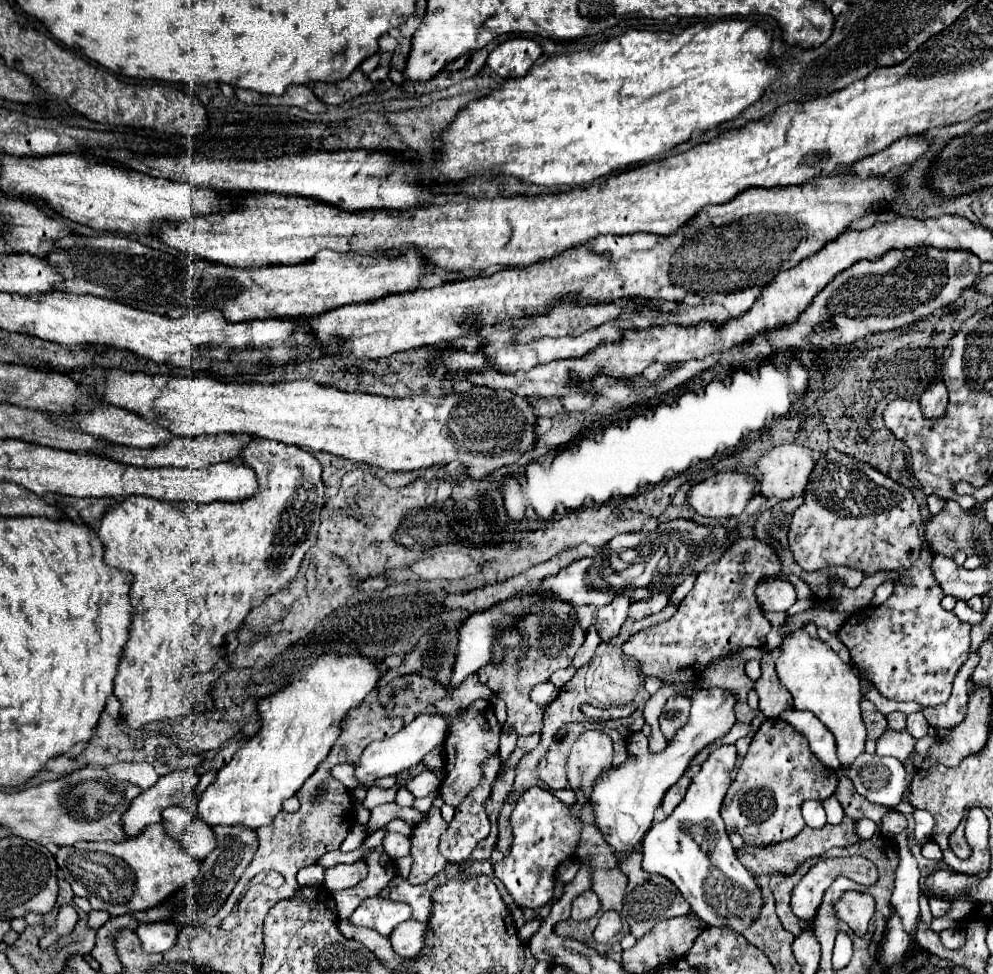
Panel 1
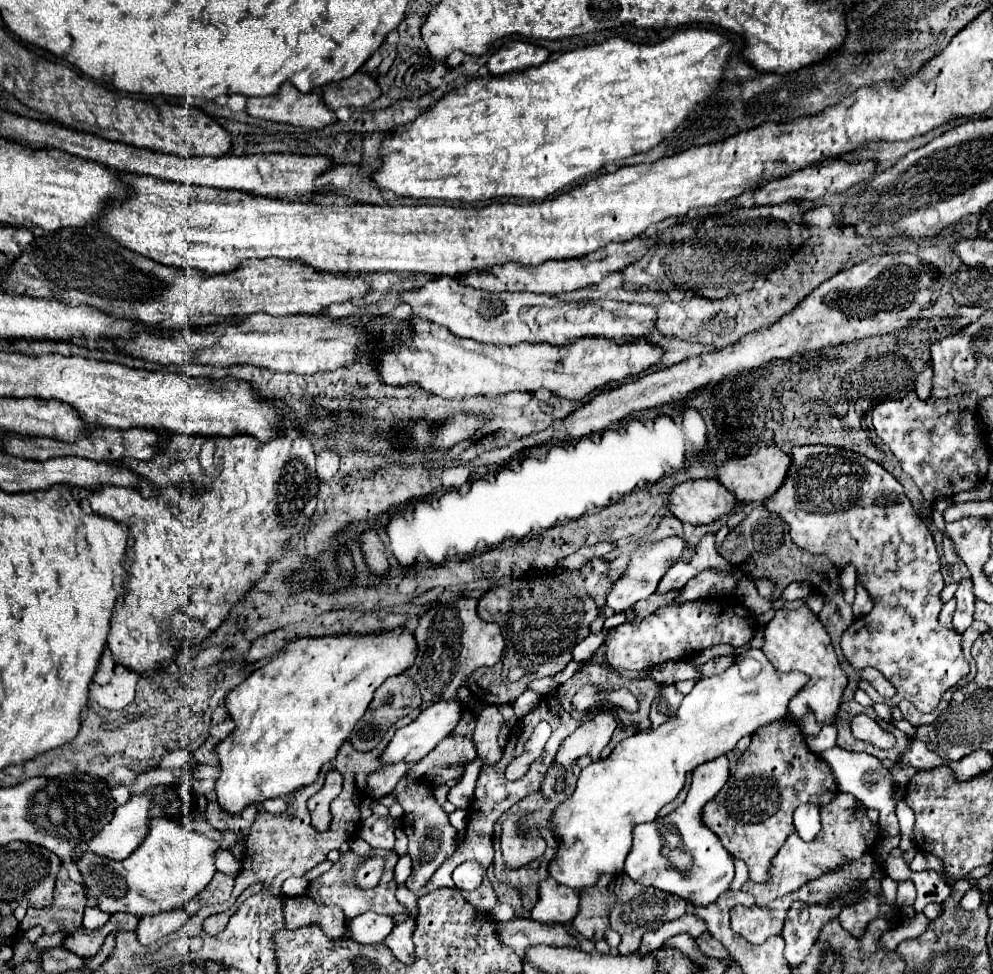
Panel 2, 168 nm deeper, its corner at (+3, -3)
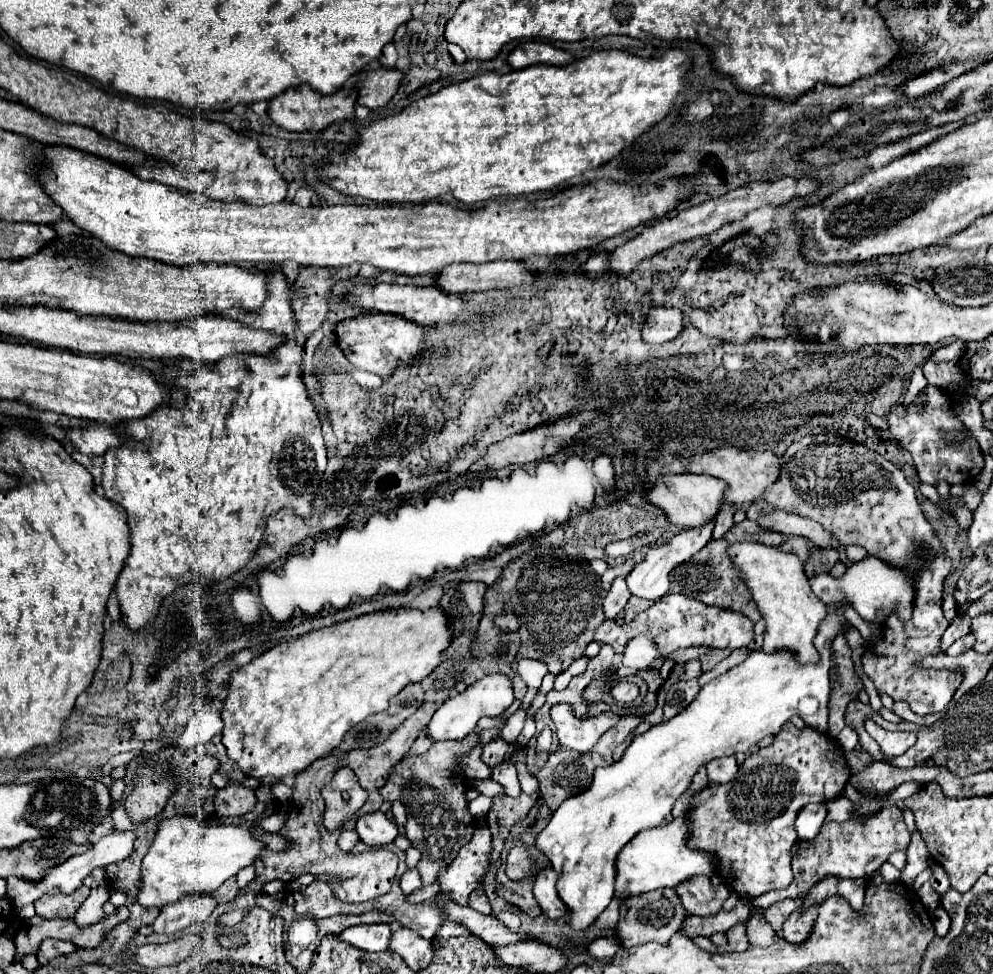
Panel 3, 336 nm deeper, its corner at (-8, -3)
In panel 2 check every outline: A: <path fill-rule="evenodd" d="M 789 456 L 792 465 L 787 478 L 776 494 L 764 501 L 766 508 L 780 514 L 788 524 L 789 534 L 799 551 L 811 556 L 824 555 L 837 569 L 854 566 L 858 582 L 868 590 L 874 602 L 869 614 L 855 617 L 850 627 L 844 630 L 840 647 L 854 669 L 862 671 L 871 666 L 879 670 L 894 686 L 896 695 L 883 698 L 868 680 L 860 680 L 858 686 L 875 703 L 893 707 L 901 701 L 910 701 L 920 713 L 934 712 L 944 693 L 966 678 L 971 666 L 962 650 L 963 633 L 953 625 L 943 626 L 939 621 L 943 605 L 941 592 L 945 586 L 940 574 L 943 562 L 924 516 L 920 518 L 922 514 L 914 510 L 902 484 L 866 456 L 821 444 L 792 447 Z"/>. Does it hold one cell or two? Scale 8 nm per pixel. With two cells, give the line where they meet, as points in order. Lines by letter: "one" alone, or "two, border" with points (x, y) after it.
A: one

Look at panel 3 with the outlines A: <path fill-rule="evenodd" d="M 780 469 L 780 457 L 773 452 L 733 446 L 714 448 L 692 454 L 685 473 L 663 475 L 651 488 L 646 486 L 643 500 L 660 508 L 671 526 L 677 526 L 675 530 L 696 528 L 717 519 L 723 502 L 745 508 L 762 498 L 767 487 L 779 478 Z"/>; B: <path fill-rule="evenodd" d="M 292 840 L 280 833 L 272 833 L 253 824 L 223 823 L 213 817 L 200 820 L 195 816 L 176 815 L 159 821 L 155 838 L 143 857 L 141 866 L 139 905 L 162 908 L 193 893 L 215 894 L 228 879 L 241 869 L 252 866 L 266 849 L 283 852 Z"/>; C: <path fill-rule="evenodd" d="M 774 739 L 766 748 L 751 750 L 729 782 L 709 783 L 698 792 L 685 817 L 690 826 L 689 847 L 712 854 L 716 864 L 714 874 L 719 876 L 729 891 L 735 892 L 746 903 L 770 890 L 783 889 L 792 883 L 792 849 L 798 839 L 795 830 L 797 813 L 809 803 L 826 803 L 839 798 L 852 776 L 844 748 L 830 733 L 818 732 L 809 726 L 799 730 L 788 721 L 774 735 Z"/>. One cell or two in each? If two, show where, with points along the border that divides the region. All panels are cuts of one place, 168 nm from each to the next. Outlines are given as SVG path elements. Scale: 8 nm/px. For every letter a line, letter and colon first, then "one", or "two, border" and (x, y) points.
A: two, border (685, 473), (702, 473), (720, 479), (725, 484), (721, 499), (723, 501)
B: one
C: one

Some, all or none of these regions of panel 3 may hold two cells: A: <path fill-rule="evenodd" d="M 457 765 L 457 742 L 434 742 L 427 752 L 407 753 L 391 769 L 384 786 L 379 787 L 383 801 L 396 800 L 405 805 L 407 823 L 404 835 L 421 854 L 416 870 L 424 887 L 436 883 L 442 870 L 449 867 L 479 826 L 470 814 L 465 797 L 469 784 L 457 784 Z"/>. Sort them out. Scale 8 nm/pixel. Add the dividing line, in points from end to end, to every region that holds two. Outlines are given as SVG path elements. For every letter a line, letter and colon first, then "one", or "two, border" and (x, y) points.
A: one

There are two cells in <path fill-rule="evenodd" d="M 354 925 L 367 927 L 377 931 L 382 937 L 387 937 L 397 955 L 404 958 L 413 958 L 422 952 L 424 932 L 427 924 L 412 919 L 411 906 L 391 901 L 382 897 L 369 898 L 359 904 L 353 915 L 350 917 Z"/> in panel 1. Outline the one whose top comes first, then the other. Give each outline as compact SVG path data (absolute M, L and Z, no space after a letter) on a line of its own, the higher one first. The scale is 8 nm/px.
M380 896L364 900L350 917L354 925L367 927L387 938L396 926L410 918L411 906Z
M410 918L396 926L388 939L397 955L413 958L422 952L425 929L427 924Z

